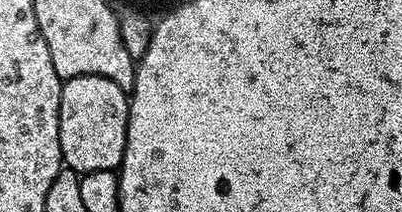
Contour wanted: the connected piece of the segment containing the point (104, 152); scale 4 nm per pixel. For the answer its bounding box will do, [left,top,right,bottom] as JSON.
[60,75,130,176]

